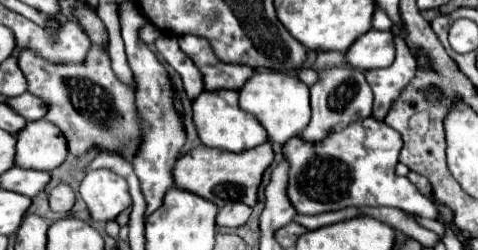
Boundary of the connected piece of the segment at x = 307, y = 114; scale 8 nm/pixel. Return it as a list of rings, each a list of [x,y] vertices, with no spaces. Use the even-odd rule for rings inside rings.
[[[259,71],[253,75],[241,89],[239,89],[239,105],[243,111],[253,113],[259,123],[267,129],[269,139],[275,143],[285,143],[297,133],[301,133],[311,119],[311,105],[309,105],[309,87],[299,81],[295,75],[279,73],[279,71]]]

